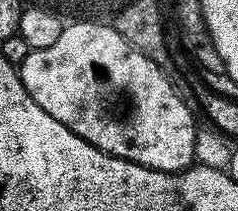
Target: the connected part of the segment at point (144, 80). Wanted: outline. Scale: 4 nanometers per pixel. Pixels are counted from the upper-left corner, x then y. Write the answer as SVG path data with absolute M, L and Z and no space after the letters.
M71 23L65 26L62 37L54 45L37 51L29 50L26 61L18 65L20 80L34 97L34 101L54 121L62 121L82 141L94 145L99 151L149 167L151 171L181 172L193 166L194 137L198 122L192 116L190 108L184 104L182 96L176 92L169 76L150 57L138 53L125 39L116 32L115 26L104 23Z

